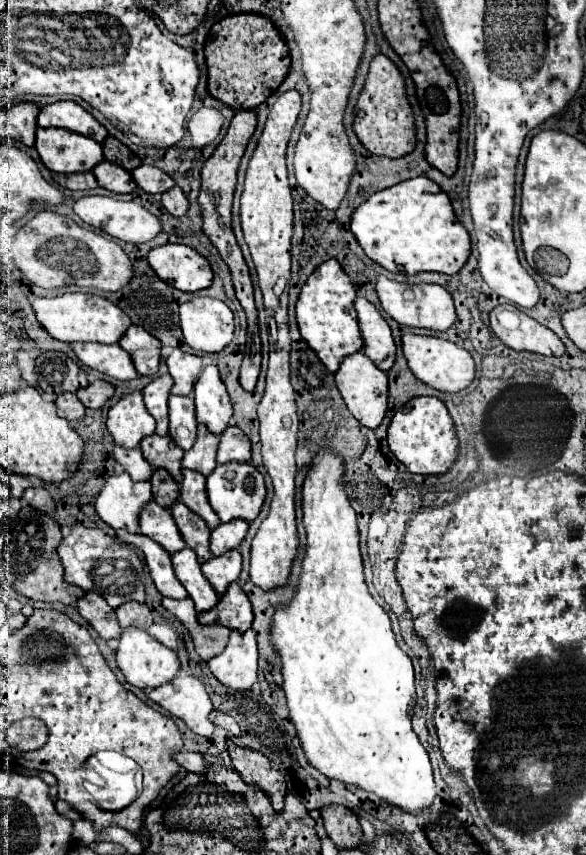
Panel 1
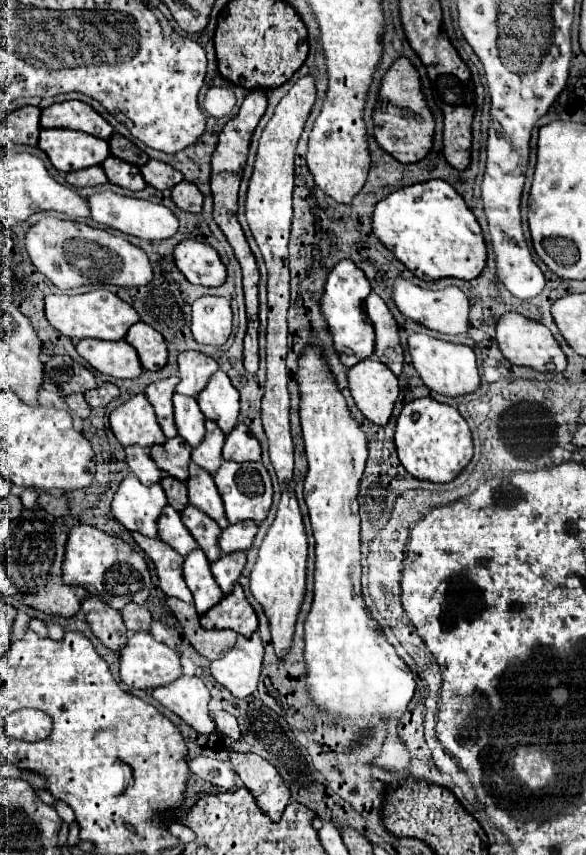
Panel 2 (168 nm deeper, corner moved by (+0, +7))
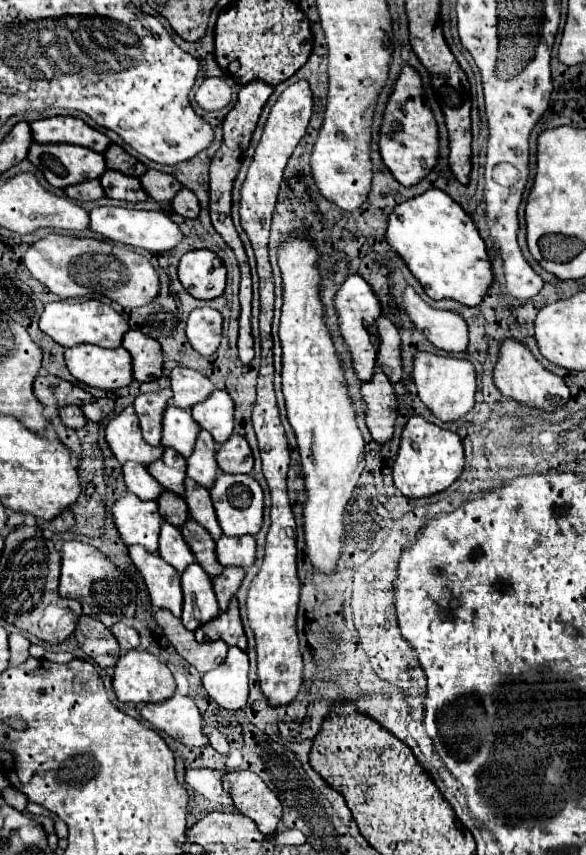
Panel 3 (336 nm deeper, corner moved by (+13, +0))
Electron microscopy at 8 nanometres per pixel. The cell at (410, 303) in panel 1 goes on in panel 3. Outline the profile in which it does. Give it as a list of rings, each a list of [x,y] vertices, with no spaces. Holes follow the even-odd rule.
[[[412,286],[402,294],[402,306],[412,324],[440,350],[464,352],[468,346],[468,326],[464,318],[452,310],[428,306]]]

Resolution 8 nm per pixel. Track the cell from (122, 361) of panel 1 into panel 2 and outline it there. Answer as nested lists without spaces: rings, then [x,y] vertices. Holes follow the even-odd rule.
[[[81,339],[77,343],[77,353],[93,369],[117,379],[135,379],[143,371],[137,351],[125,341]]]

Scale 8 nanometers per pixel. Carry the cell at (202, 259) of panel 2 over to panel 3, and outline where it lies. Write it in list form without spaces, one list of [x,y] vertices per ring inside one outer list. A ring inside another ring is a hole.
[[[192,250],[180,258],[178,278],[194,298],[210,300],[224,292],[226,268],[214,252]]]

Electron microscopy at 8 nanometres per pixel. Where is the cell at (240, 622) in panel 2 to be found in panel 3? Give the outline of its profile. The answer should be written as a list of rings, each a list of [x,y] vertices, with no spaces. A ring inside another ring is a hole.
[[[236,598],[230,600],[230,606],[226,612],[220,612],[214,620],[196,628],[194,636],[198,642],[224,640],[228,646],[238,646],[240,650],[246,650],[246,636],[244,636],[244,628],[240,622]]]

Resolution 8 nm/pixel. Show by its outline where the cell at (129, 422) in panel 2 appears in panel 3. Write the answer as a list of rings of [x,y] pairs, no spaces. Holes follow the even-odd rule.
[[[126,406],[120,414],[108,416],[106,442],[120,464],[134,460],[148,466],[162,456],[162,448],[154,448],[142,438],[138,416],[132,406]]]

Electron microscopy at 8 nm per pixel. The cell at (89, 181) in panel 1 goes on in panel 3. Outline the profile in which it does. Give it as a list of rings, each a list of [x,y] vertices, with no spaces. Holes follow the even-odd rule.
[[[84,180],[80,184],[74,184],[74,186],[68,186],[64,188],[64,194],[68,198],[74,198],[78,202],[86,202],[86,200],[96,200],[96,198],[102,198],[104,196],[104,190],[100,186],[100,180]]]

